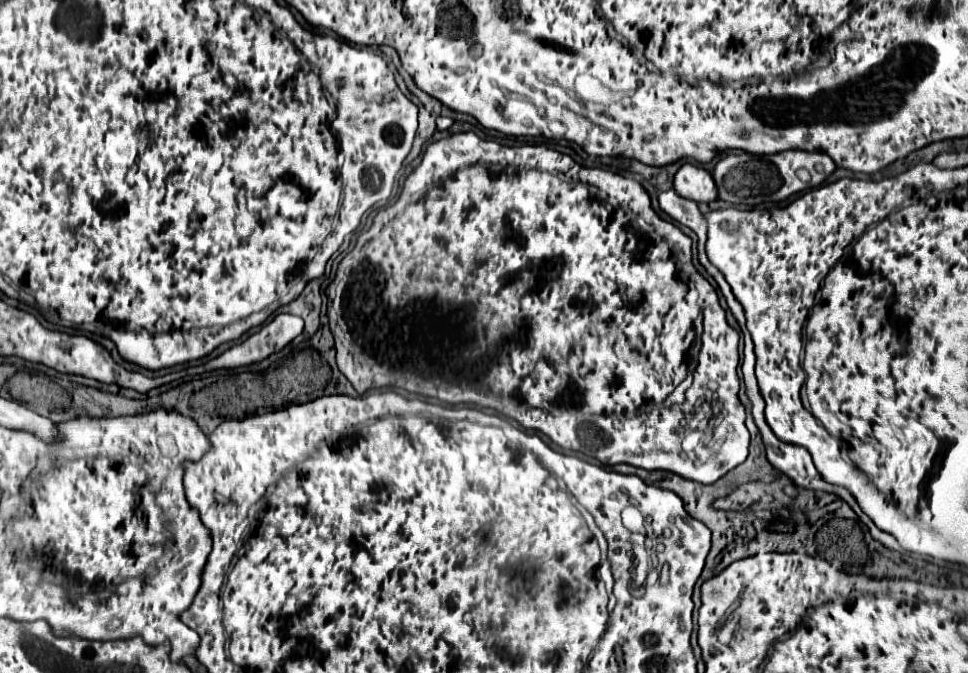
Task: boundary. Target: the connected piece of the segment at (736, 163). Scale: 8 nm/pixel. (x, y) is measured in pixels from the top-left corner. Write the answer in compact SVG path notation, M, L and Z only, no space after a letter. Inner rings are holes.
M786 150L774 156L756 156L756 154L728 154L714 166L714 182L718 188L718 198L738 204L738 206L768 206L788 196L802 192L806 188L820 186L832 172L836 164L824 152L802 152L802 150ZM806 168L810 172L810 182L802 182L798 178L798 170ZM770 192L770 198L768 198Z

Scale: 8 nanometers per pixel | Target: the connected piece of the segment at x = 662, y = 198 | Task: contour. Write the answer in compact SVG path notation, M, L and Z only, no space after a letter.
M674 190L660 192L658 202L660 202L662 212L666 212L670 218L674 218L680 224L686 224L688 228L692 228L698 234L698 242L700 242L698 252L704 254L702 242L706 242L706 220L702 216L702 212L698 210L698 204L694 200L678 196Z

